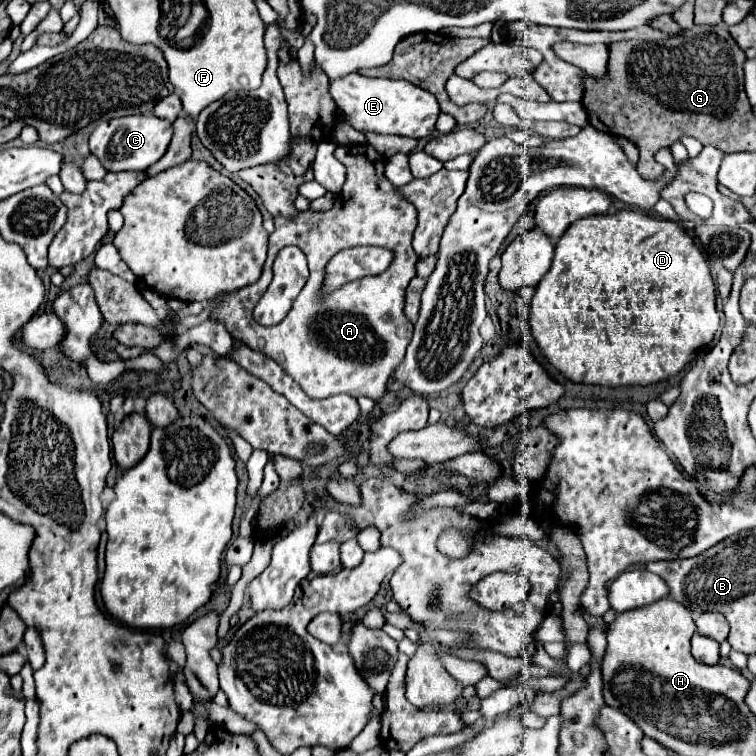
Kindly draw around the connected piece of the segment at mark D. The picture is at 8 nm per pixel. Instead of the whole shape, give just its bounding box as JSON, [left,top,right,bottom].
[499,209,719,387]

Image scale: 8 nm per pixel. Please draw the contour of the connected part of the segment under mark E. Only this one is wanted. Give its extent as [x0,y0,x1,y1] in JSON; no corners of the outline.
[329,73,439,139]

